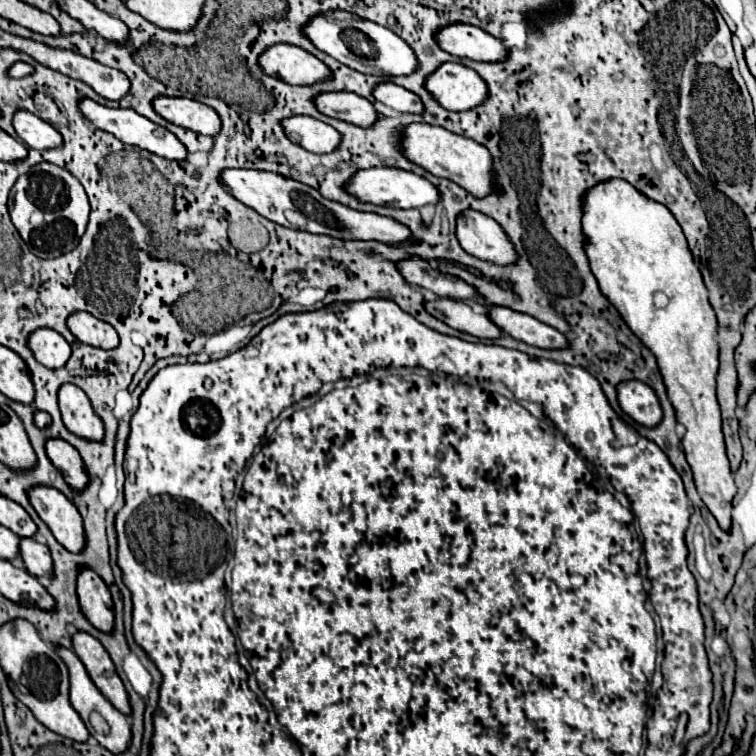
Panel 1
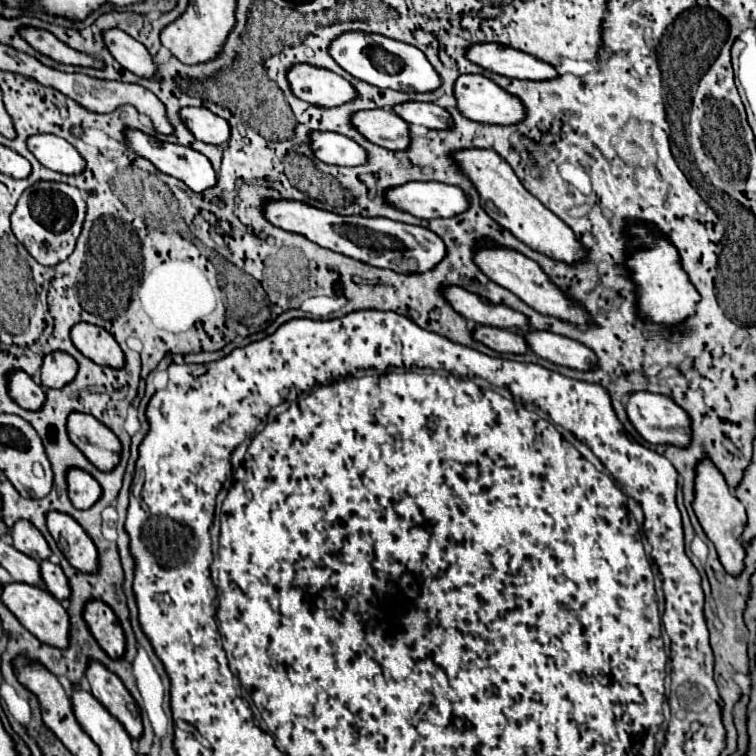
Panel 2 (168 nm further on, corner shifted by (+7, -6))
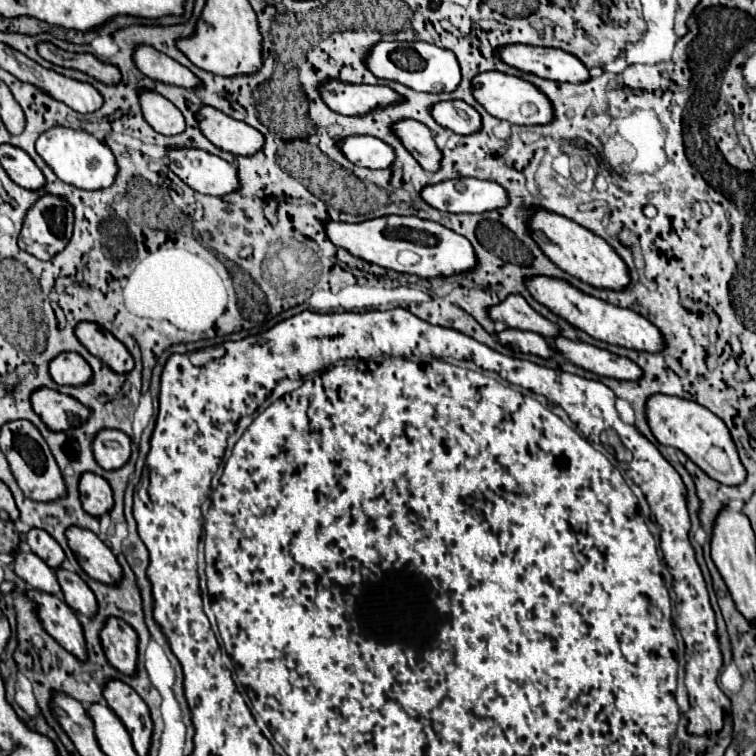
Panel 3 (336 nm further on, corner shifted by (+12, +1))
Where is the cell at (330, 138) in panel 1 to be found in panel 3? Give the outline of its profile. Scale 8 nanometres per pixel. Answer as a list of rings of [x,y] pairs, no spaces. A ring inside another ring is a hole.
[[[350,136],[340,140],[338,146],[350,162],[364,168],[390,168],[396,160],[392,146],[374,136]]]

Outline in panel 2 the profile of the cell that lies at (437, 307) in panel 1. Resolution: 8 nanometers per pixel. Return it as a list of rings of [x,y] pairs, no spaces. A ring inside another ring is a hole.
[[[489,325],[475,327],[473,339],[487,345],[489,349],[497,353],[525,353],[527,351],[527,343],[521,333],[511,333],[511,331],[489,327]]]

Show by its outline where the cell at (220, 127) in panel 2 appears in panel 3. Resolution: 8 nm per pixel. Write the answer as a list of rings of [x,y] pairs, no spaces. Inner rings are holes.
[[[204,106],[198,112],[198,122],[202,134],[216,148],[226,150],[234,156],[252,156],[264,146],[264,134],[260,134],[246,122],[226,116],[224,112],[212,106]]]

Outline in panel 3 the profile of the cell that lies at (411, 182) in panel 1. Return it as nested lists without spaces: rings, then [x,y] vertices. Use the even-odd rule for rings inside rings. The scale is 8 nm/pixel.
[[[478,178],[444,180],[440,184],[426,186],[422,190],[422,198],[438,210],[456,214],[480,214],[504,208],[510,202],[504,186],[492,180]]]

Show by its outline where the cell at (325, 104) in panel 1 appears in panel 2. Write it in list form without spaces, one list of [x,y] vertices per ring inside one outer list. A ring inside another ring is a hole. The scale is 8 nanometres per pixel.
[[[369,109],[357,111],[351,117],[351,125],[371,143],[385,149],[407,149],[409,125],[391,111]]]

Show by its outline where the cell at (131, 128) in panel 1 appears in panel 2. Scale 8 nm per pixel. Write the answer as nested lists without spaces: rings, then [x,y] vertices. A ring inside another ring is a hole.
[[[125,129],[125,141],[127,141],[127,145],[129,145],[131,151],[135,151],[137,155],[149,159],[159,171],[181,179],[187,187],[191,187],[191,189],[197,191],[197,193],[199,193],[199,191],[205,191],[205,189],[211,187],[211,185],[215,185],[215,171],[213,171],[209,159],[207,159],[205,155],[189,149],[189,147],[175,145],[175,143],[161,143],[161,141],[157,141],[155,137],[145,135],[145,133],[139,131],[139,129]]]

